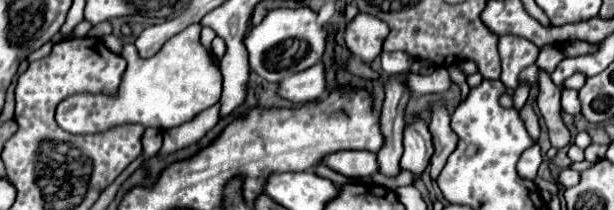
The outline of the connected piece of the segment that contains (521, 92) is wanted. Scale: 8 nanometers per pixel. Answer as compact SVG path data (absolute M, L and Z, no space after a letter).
M519 82L519 86L513 92L513 108L521 110L523 104L525 104L525 100L527 100L527 96L529 96L529 86L525 82Z

